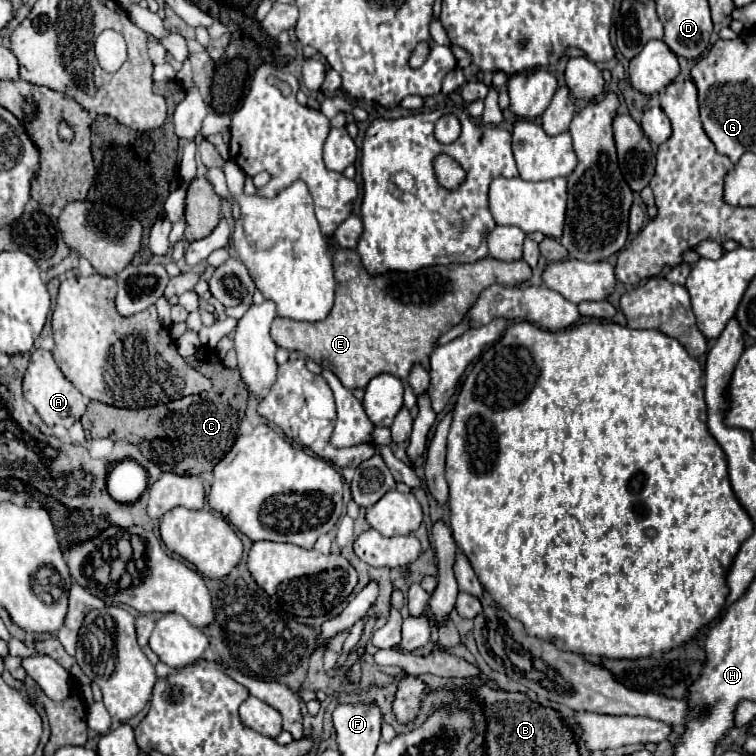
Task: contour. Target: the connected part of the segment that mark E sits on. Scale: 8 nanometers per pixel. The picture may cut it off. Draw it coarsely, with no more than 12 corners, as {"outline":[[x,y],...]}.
{"outline":[[337,249],[317,323],[271,337],[347,389],[429,371],[483,289],[531,279],[493,257],[371,277]]}

